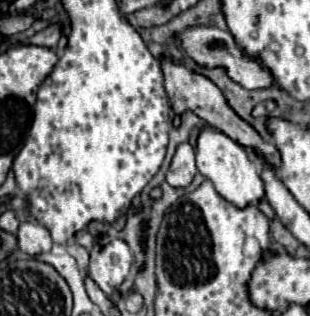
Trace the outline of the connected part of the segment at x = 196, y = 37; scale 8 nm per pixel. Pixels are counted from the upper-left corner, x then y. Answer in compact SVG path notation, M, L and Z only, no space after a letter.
M189 27L187 31L177 35L177 41L183 47L183 51L187 53L187 57L191 57L199 67L205 67L205 69L223 67L227 71L227 75L245 89L267 89L267 87L275 85L271 71L265 69L259 59L249 57L237 45L235 37L229 31L223 31L219 27Z

